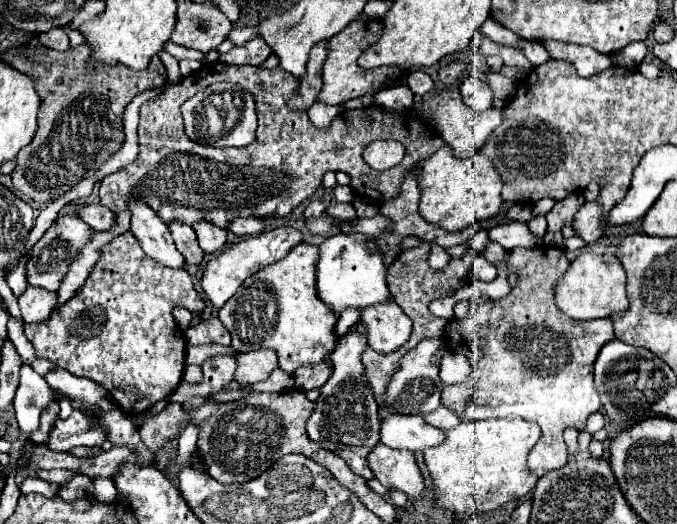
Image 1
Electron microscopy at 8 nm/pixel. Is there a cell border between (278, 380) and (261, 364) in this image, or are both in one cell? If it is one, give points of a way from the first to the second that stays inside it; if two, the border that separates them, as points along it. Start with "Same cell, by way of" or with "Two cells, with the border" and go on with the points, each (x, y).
Two cells, with the border (248, 385), (265, 381), (266, 379), (268, 379), (271, 372), (279, 367)

